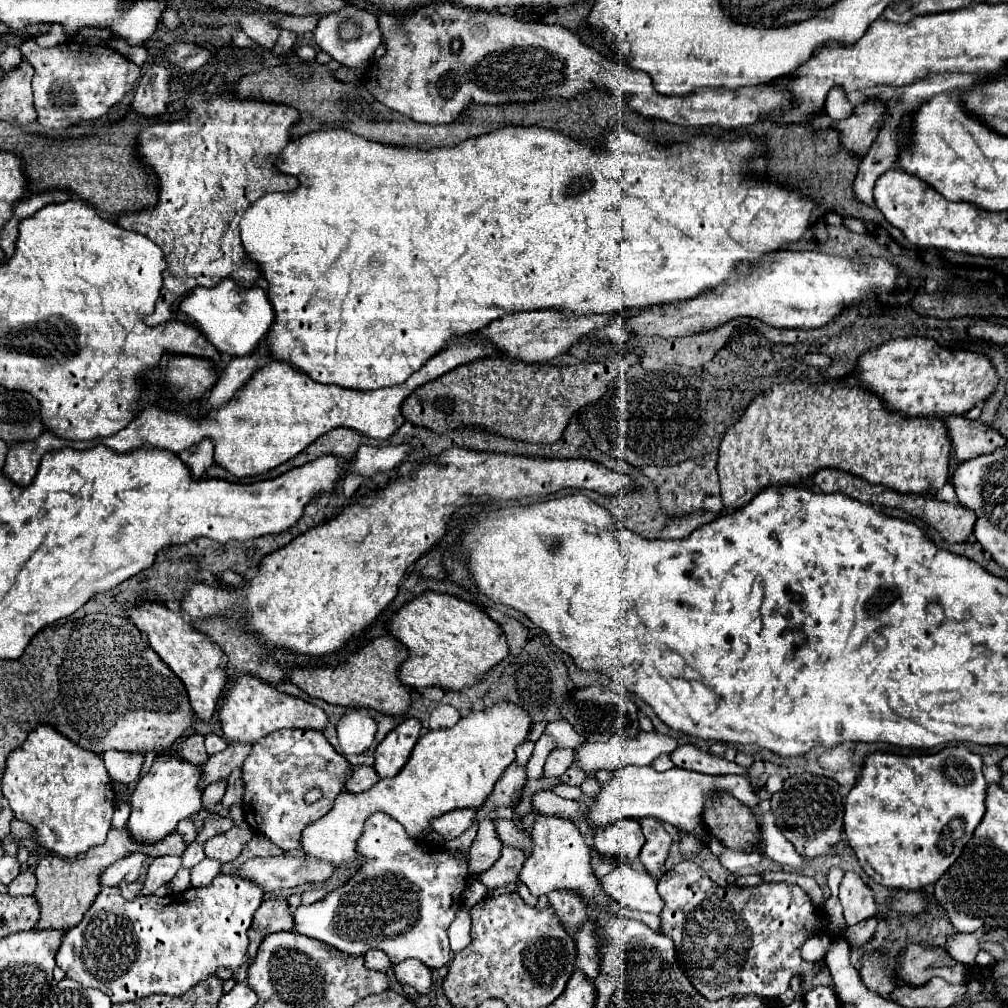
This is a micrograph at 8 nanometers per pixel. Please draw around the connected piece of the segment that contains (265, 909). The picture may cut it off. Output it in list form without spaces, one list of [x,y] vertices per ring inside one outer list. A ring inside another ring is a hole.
[[[282,897],[266,899],[254,913],[254,921],[250,927],[250,945],[248,945],[248,959],[252,961],[256,957],[256,949],[262,943],[262,939],[270,933],[278,931],[292,931],[294,921],[292,913],[288,911],[288,903]]]

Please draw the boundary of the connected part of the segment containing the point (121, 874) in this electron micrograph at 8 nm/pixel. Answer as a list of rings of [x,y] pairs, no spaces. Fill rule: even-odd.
[[[132,853],[124,859],[118,859],[100,875],[100,885],[104,887],[118,887],[122,881],[136,881],[142,873],[142,863],[146,855],[144,853]]]

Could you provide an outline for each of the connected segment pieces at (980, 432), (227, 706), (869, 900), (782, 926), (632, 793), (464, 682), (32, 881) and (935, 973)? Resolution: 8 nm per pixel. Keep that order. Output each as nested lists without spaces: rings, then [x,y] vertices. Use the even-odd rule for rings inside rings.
[[[960,415],[944,417],[942,421],[948,429],[948,437],[950,437],[950,443],[954,447],[954,455],[958,461],[966,461],[982,453],[990,453],[996,447],[1006,443],[1006,439],[994,427],[982,421],[970,421]]]
[[[244,675],[226,689],[226,697],[220,707],[220,725],[224,731],[226,743],[256,745],[262,737],[266,737],[268,733],[280,731],[280,729],[324,731],[328,725],[328,715],[320,707],[314,707],[314,705],[302,701],[300,697],[280,693],[272,685],[262,683],[260,679],[256,679],[252,675]]]
[[[854,871],[844,875],[839,887],[839,899],[847,925],[866,921],[880,911],[880,903],[876,901],[874,891]]]
[[[694,861],[678,863],[664,873],[662,881],[658,881],[658,893],[666,903],[664,911],[660,913],[662,929],[664,935],[672,937],[688,979],[706,999],[746,993],[778,997],[784,993],[784,989],[788,989],[792,975],[800,973],[802,977],[808,977],[812,973],[814,965],[800,957],[800,945],[806,937],[828,933],[828,929],[824,915],[820,915],[820,919],[816,917],[810,897],[802,889],[796,889],[798,885],[790,883],[762,883],[760,887],[744,887],[740,891],[732,885],[718,887]]]
[[[626,765],[626,767],[620,767],[612,775],[612,781],[600,789],[598,797],[590,803],[590,809],[586,815],[588,815],[590,827],[606,827],[626,817],[630,819],[656,817],[678,829],[698,835],[702,841],[708,841],[704,831],[696,831],[696,817],[700,817],[706,801],[722,793],[736,797],[744,805],[756,803],[756,793],[744,775],[702,775],[702,773],[686,771],[678,767],[658,773],[652,767]]]
[[[426,591],[406,603],[390,621],[390,631],[408,651],[408,661],[400,667],[398,677],[408,687],[442,687],[444,691],[460,691],[480,683],[486,673],[508,657],[506,637],[496,621],[492,621],[476,605]]]
[[[28,869],[28,871],[22,871],[10,885],[8,885],[8,895],[10,897],[24,897],[24,895],[32,895],[34,889],[36,889],[36,877],[34,873]]]
[[[910,943],[900,953],[898,975],[914,987],[928,983],[932,977],[942,977],[952,983],[968,981],[972,965],[956,961],[944,947],[930,947],[922,943]]]

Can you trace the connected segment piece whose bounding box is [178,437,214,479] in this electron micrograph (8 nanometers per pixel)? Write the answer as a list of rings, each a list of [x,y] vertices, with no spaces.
[[[206,437],[200,443],[192,445],[190,449],[186,449],[178,455],[190,467],[190,471],[196,479],[200,479],[208,471],[208,467],[214,463],[214,447],[212,445],[214,445],[212,439]]]

